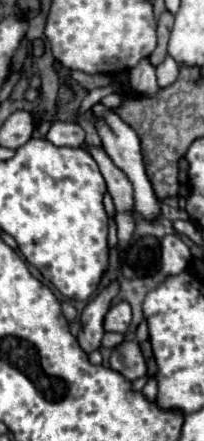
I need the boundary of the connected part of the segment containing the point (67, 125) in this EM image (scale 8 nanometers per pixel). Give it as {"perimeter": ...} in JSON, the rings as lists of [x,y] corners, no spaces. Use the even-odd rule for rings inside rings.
{"perimeter":[[[55,121],[45,137],[57,147],[81,147],[85,141],[85,131],[77,123]]]}

